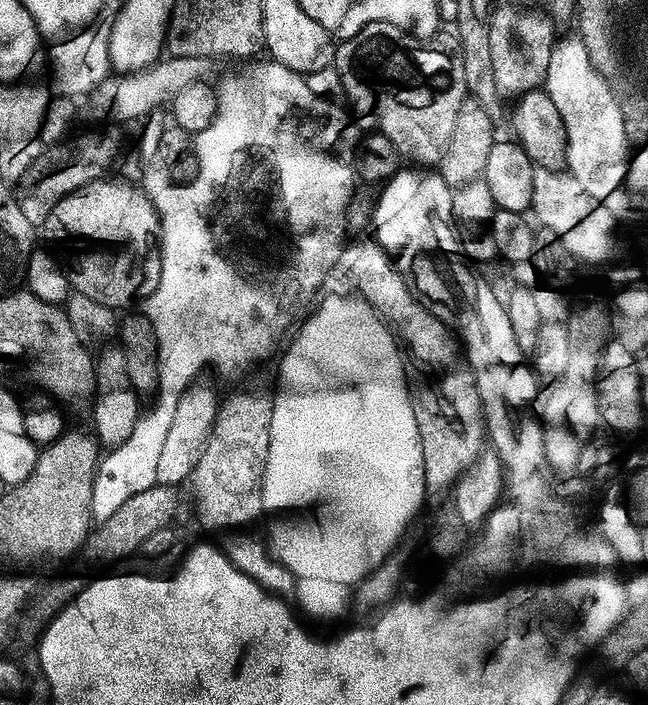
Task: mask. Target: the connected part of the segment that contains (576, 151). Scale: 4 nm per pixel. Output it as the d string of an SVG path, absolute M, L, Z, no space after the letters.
M578 36L561 39L552 48L544 90L562 117L567 136L567 169L591 197L610 200L627 179L630 141L622 119L620 102L586 51Z

